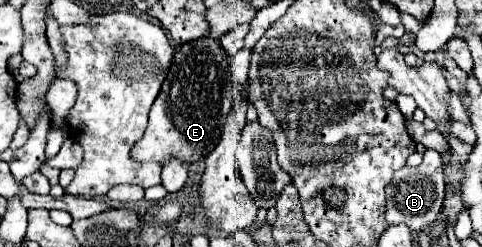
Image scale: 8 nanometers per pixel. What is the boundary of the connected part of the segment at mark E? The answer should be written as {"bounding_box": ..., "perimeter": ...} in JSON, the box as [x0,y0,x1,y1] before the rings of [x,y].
{"bounding_box":[131,36,233,164],"perimeter":[[[205,36],[177,46],[173,64],[151,108],[145,136],[131,150],[133,158],[163,164],[165,160],[177,156],[185,164],[191,164],[207,156],[221,138],[225,116],[233,106],[233,100],[231,60],[219,40]]]}

